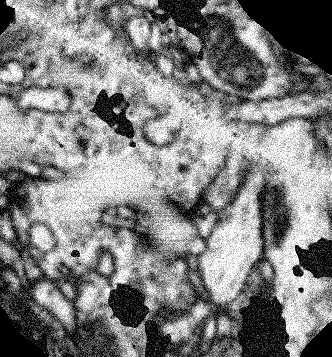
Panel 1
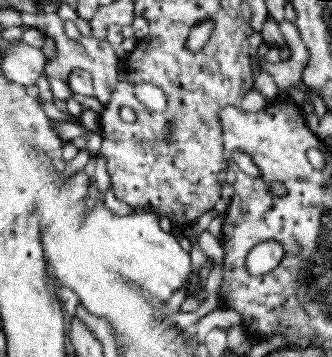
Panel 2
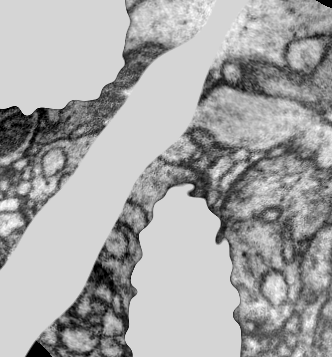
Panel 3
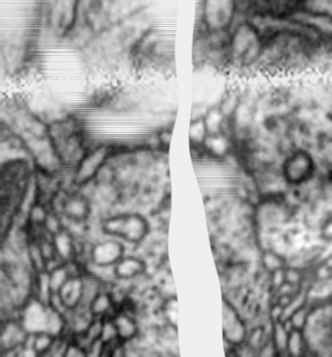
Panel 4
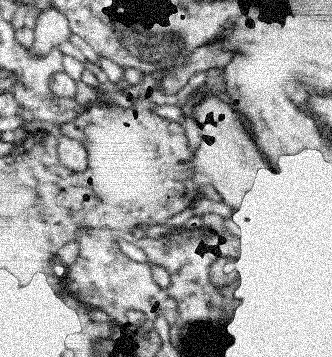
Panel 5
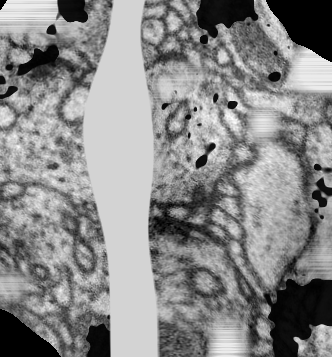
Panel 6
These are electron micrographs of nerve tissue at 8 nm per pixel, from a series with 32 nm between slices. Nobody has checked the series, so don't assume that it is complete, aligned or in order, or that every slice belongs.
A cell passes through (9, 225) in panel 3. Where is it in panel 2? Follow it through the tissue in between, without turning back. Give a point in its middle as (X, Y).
(80, 82)

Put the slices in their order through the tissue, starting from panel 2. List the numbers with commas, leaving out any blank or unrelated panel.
2, 5, 6, 4, 1, 3

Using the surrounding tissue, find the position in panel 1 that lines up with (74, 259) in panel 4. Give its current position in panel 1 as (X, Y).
(152, 62)

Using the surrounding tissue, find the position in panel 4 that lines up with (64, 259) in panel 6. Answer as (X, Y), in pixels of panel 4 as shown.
(315, 187)

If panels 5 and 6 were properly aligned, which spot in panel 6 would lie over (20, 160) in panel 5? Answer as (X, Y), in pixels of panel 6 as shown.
(26, 79)

